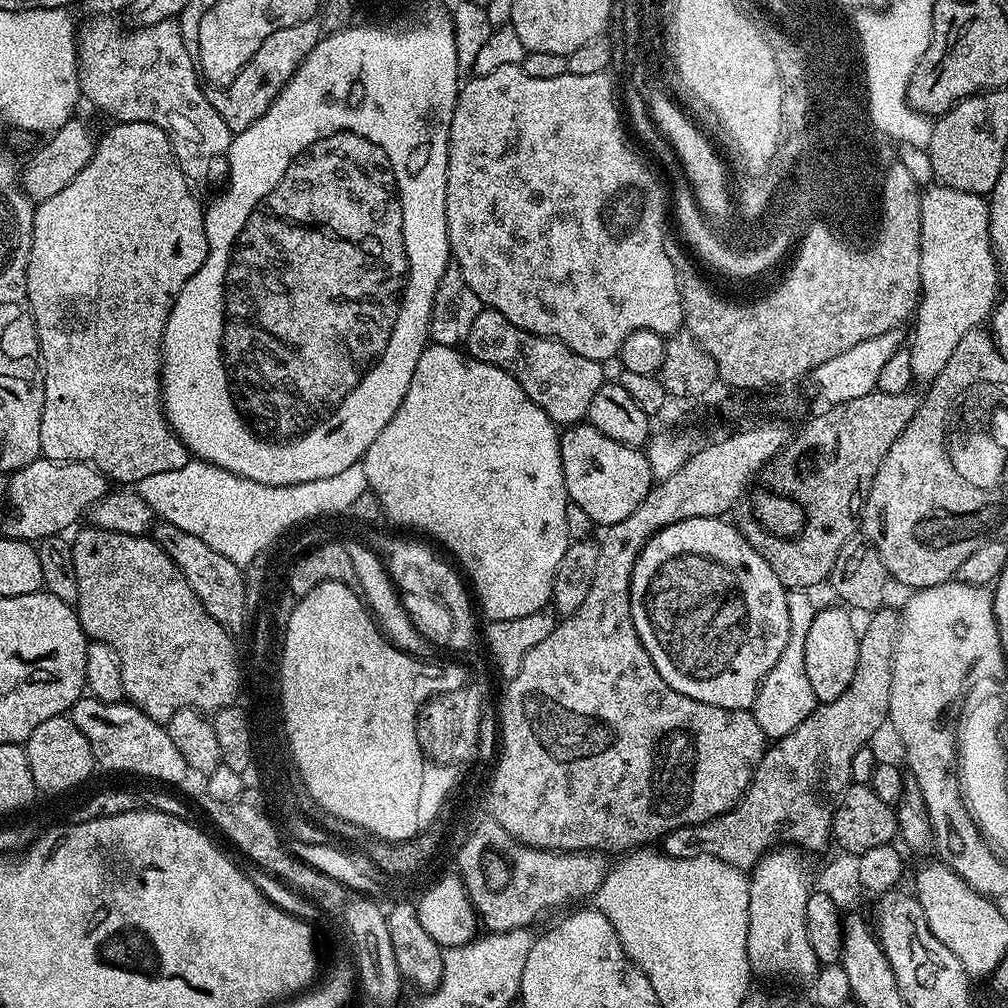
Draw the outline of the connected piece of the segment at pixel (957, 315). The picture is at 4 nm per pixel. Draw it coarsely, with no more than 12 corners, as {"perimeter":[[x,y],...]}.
{"perimeter":[[920,193],[913,381],[946,370],[1001,287],[987,199]]}

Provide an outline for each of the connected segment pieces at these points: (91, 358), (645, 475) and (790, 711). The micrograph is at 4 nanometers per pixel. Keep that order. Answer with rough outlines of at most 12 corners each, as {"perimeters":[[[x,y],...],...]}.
{"perimeters":[[[158,126],[35,205],[41,453],[190,459],[164,331],[208,257]],[[587,422],[559,437],[569,501],[596,526],[630,518],[647,455]],[[788,592],[790,638],[751,709],[769,741],[817,706],[803,650],[818,608]]]}

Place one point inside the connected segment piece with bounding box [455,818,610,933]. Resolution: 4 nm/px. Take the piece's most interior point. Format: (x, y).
(510, 884)

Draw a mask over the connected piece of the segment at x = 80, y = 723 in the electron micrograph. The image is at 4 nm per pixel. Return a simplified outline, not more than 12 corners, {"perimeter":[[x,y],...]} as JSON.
{"perimeter":[[131,702],[70,709],[97,765],[180,784],[167,727]]}

